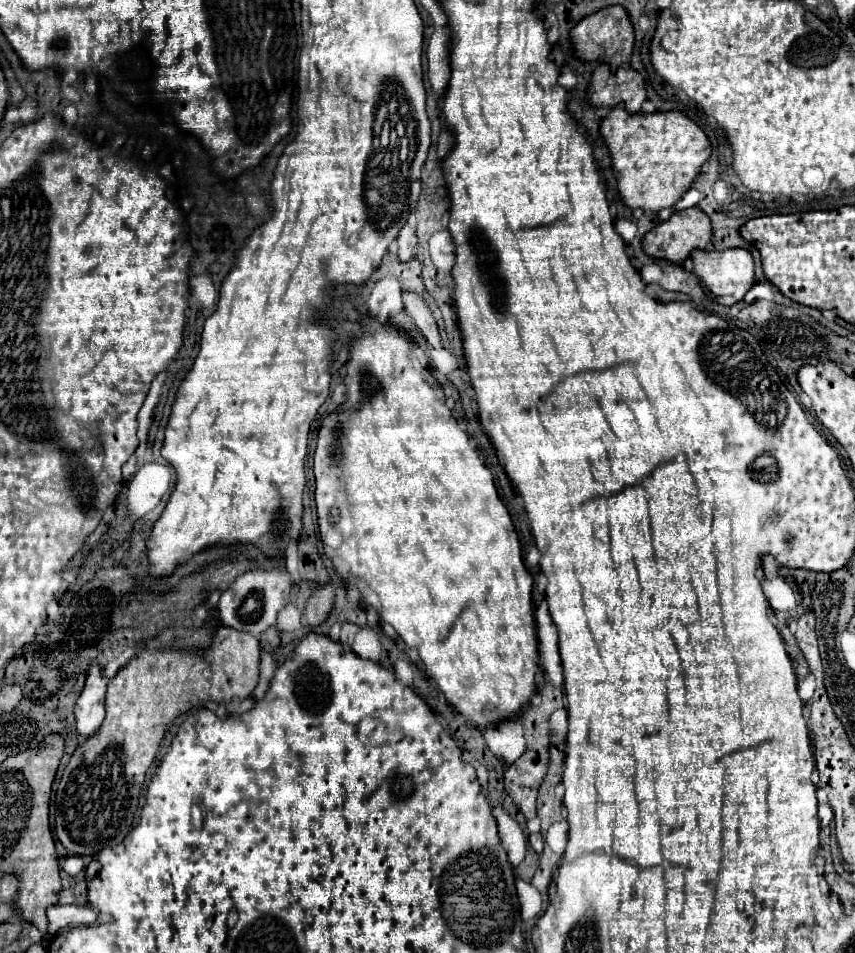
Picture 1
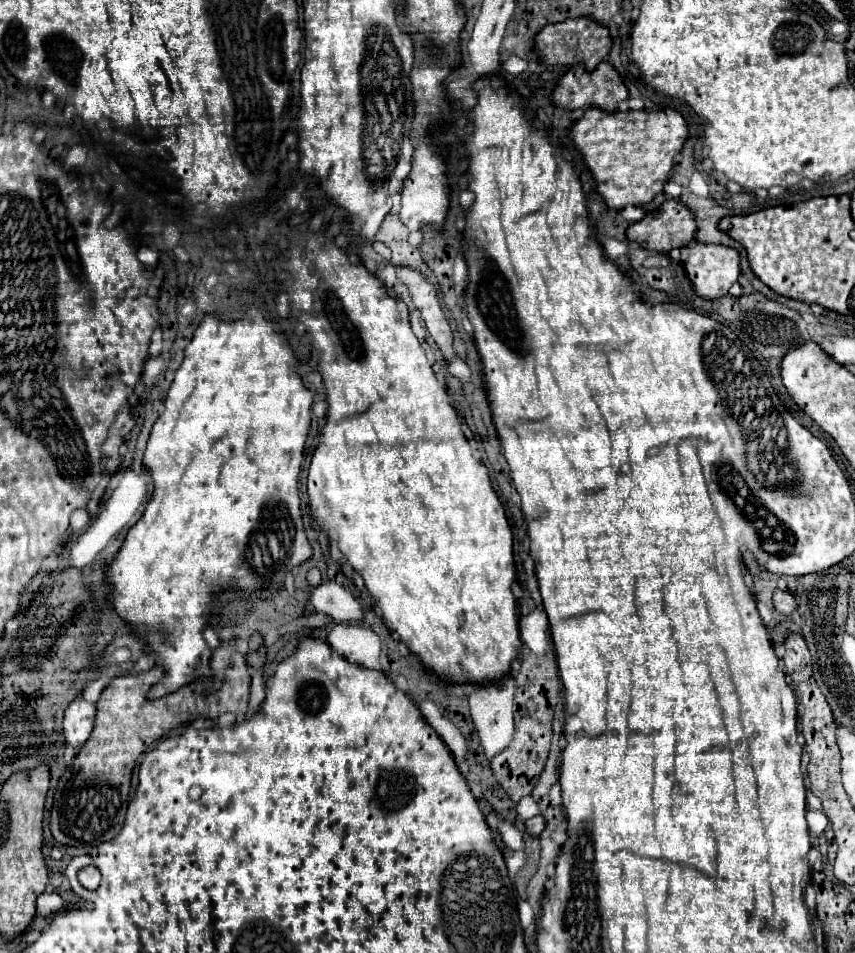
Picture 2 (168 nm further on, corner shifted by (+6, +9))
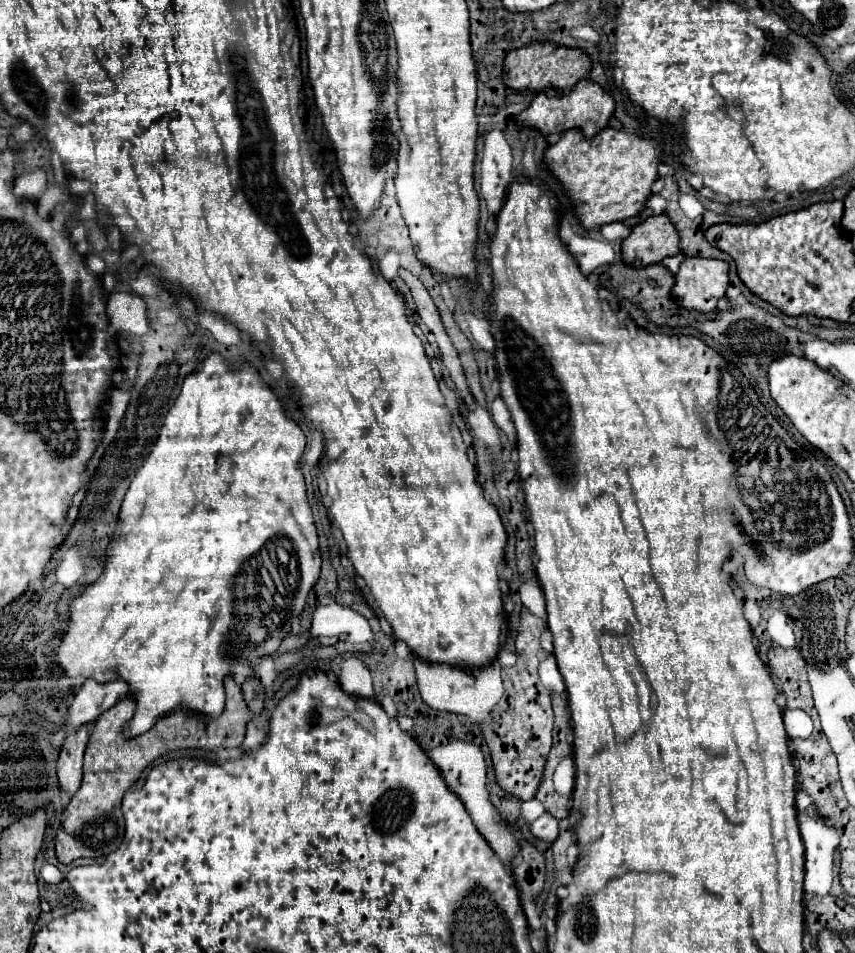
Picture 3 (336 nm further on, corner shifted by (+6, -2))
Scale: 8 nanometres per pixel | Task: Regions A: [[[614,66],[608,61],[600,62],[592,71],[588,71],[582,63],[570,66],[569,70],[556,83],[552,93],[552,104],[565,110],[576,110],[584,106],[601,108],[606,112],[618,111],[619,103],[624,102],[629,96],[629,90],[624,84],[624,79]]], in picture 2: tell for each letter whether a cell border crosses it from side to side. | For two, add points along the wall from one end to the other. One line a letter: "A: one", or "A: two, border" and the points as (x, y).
A: one

